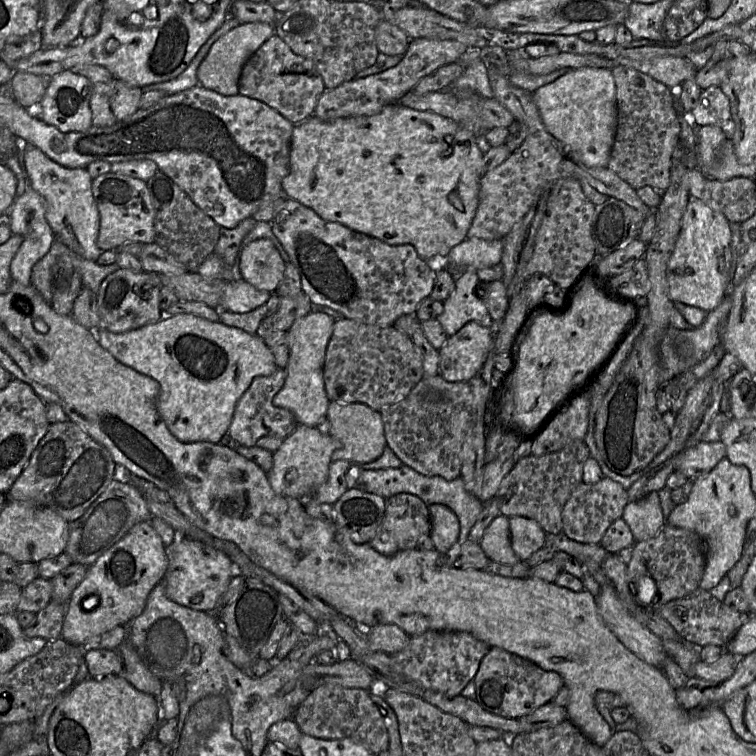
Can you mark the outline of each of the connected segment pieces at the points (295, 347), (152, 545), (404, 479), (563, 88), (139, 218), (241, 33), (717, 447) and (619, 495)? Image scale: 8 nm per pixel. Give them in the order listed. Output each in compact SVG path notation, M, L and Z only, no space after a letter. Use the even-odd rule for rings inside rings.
M311 312L297 319L287 331L289 335L289 358L285 368L286 378L282 389L273 398L276 407L293 413L298 424L318 427L327 419L330 403L323 379L327 345L333 332L335 319L319 312Z
M149 521L137 523L88 568L85 578L75 588L66 604L61 637L71 644L84 646L89 641L100 641L104 633L116 626L128 625L143 612L149 594L162 581L167 567L167 547L159 534ZM91 596L98 597L98 604L94 609L87 611L82 607L82 602Z
M402 465L399 468L377 470L361 469L355 487L362 491L381 496L384 499L400 493L409 493L419 497L427 506L432 504L447 506L458 517L460 524L458 544L460 545L469 539L469 533L483 509L483 503L465 489L465 484L461 477L447 481L440 476L422 475L406 465Z
M576 68L532 93L547 131L576 164L607 168L617 129L616 86L610 69Z
M109 172L92 179L92 193L100 217L97 246L102 251L115 250L127 243L155 242L155 211L145 181Z
M263 22L240 24L229 31L212 45L201 61L197 69L198 84L224 96L239 94L238 81L244 64L274 33L274 25Z
M701 441L687 446L670 459L674 470L683 473L689 481L694 481L710 472L725 457L726 447L722 441Z
M604 476L595 484L582 482L572 491L563 507L561 513L563 533L579 543L600 544L608 527L622 518L624 507L628 502L627 490L609 477Z

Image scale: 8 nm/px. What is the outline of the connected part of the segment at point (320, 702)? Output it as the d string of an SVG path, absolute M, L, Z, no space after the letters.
M322 685L309 693L297 707L292 719L302 734L322 739L349 738L378 755L388 750L389 734L384 717L371 699L369 692L369 690L361 688Z

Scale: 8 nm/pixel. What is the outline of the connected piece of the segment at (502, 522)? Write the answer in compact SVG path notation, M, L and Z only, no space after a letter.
M498 515L484 531L480 545L490 561L513 565L520 561L511 546L509 517Z

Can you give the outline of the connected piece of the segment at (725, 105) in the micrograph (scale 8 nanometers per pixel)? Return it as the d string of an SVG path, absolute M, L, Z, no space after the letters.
M720 86L702 90L696 106L689 114L694 126L717 126L728 140L733 139L735 124L730 113L730 103Z

